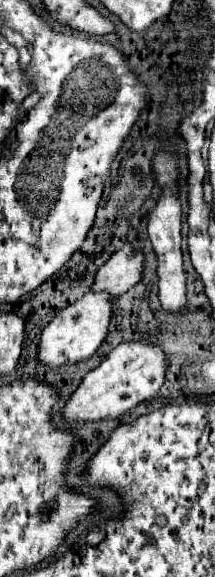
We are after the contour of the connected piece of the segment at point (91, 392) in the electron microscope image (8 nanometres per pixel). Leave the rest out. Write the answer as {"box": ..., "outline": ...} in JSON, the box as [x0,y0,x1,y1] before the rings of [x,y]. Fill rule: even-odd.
{"box":[62,342,168,420],"outline":[[[122,342],[116,346],[106,360],[90,370],[82,384],[76,388],[76,392],[70,396],[66,406],[62,408],[64,418],[72,420],[102,420],[102,418],[118,418],[126,414],[128,410],[136,408],[140,402],[150,400],[160,386],[164,384],[164,372],[166,372],[168,356],[166,352],[148,342]]]}

